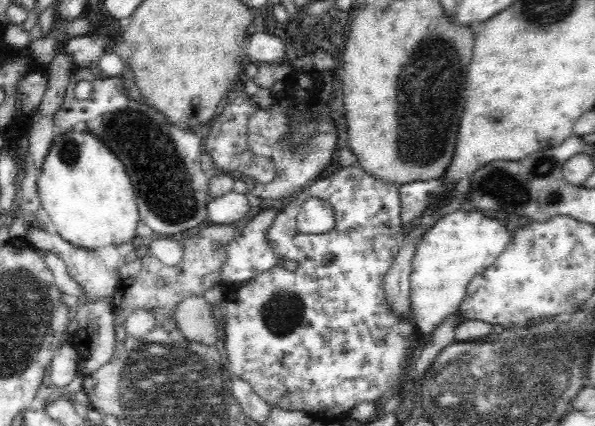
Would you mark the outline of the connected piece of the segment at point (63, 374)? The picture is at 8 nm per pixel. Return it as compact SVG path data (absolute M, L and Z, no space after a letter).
M65 341L59 349L55 351L52 362L49 365L49 377L56 387L67 387L75 377L80 375L79 354L75 351L75 346L69 341Z

